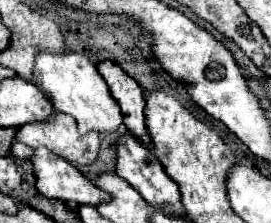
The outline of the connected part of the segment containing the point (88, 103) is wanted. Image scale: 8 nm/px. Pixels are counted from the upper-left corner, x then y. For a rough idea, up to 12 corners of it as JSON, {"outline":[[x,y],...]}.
{"outline":[[42,53],[34,83],[80,131],[114,133],[122,111],[96,65]]}

